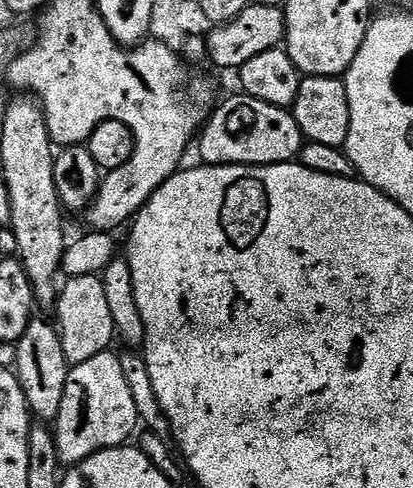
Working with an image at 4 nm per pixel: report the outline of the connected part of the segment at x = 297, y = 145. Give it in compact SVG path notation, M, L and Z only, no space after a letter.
M237 92L234 98L219 106L208 115L199 134L200 161L204 165L274 166L280 162L292 162L300 155L303 145L301 129L286 107L263 104L263 100L255 100L244 92Z

